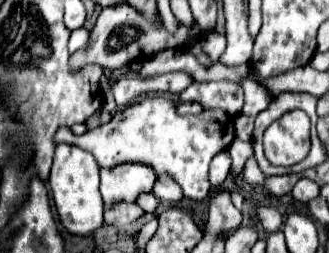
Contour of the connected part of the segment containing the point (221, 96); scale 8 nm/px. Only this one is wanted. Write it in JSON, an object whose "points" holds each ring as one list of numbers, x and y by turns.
{"points":[[212,81,212,83,192,83,188,85,176,105,196,101,202,105,202,109,222,109,230,117,236,117,242,111,244,105,244,93,240,85,226,85,226,81]]}

